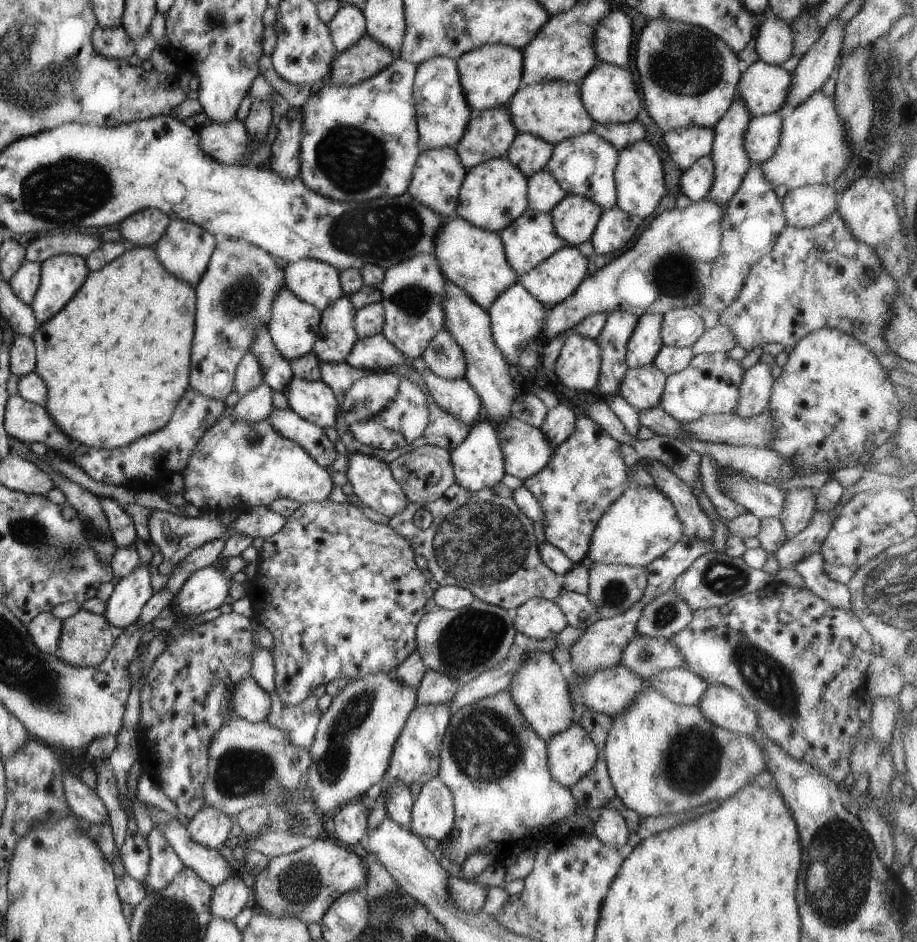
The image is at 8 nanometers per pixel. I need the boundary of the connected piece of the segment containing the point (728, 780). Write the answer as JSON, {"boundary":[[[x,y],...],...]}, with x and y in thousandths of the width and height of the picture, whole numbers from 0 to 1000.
{"boundary":[[[706,726],[690,740],[690,743],[679,756],[667,761],[667,770],[661,781],[654,801],[660,808],[670,843],[677,848],[682,858],[690,860],[697,867],[719,866],[720,864],[732,864],[738,867],[739,864],[747,863],[747,860],[751,861],[754,858],[760,858],[760,856],[764,856],[764,854],[769,854],[769,851],[773,851],[773,849],[788,850],[800,841],[804,841],[809,834],[821,830],[822,824],[829,818],[835,817],[831,794],[818,781],[803,780],[790,773],[780,771],[764,758],[760,749],[739,748]]]}

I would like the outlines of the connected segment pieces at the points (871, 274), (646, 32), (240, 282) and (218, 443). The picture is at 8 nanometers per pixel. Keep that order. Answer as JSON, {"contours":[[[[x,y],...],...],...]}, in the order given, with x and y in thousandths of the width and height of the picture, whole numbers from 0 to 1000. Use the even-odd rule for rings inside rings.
{"contours":[[[[907,225],[885,241],[870,243],[856,239],[843,263],[819,281],[802,318],[783,332],[783,344],[797,351],[803,366],[812,370],[815,376],[821,369],[830,369],[841,363],[864,368],[884,351],[897,347],[911,349],[943,366],[962,390],[976,392],[979,391],[979,378],[969,372],[962,358],[962,350],[971,339],[969,328],[976,312],[980,312],[980,300],[963,287],[953,263],[937,257],[927,247],[919,232],[912,225]]],[[[716,20],[704,21],[697,34],[692,47],[692,66],[699,81],[702,115],[723,141],[740,135],[776,136],[796,114],[806,81],[816,69],[776,34],[760,27]]],[[[238,253],[228,273],[224,289],[212,304],[214,330],[212,354],[208,360],[205,412],[229,424],[243,426],[253,415],[255,393],[263,379],[272,372],[277,352],[293,342],[294,323],[303,308],[310,304],[309,285],[300,282],[299,273],[281,261],[266,255]]],[[[246,442],[240,448],[232,449],[221,460],[217,469],[213,470],[203,493],[197,501],[200,516],[196,524],[205,535],[214,537],[218,545],[226,545],[227,541],[238,546],[248,541],[267,545],[276,538],[291,538],[297,531],[304,528],[313,528],[327,534],[351,532],[357,530],[364,517],[360,503],[350,497],[328,472],[300,459],[292,449],[292,444],[279,449],[266,449]]]]}

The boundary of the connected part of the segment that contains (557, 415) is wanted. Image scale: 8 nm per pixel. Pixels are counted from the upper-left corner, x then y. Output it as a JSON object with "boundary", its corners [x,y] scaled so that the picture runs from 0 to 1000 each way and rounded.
{"boundary":[[[607,428],[603,433],[597,435],[587,455],[605,477],[625,459],[627,445],[627,438],[623,433]]]}

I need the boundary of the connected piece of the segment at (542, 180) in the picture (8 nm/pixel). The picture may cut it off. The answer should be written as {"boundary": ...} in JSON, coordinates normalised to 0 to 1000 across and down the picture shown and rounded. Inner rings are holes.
{"boundary":[[[597,179],[574,188],[574,209],[577,222],[599,226],[617,207]]]}

